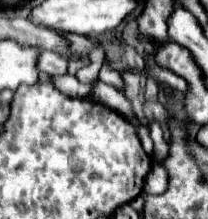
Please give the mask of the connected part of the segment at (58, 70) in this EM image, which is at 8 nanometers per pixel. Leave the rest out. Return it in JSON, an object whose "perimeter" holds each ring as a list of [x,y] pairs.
{"perimeter":[[[42,51],[38,55],[38,69],[46,71],[50,75],[64,75],[66,65],[68,65],[68,61],[64,57],[60,57],[58,53],[54,53],[54,51]]]}

